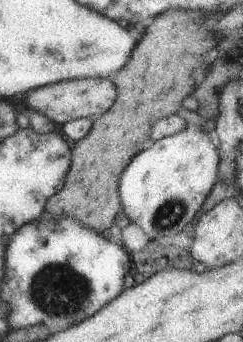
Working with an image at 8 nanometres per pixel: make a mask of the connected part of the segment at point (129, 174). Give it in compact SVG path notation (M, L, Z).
M189 126L177 134L163 137L161 140L153 142L148 149L142 150L129 161L129 164L124 168L122 175L120 176L118 187L122 211L133 224L136 224L139 228L143 229L143 232L147 234L151 241L162 241L166 236L178 233L184 226L187 226L192 222L196 212L201 208L213 186L221 179L221 174L219 174L219 157L220 152L218 151L218 148L211 143L209 133L205 133L197 128L192 129Z

